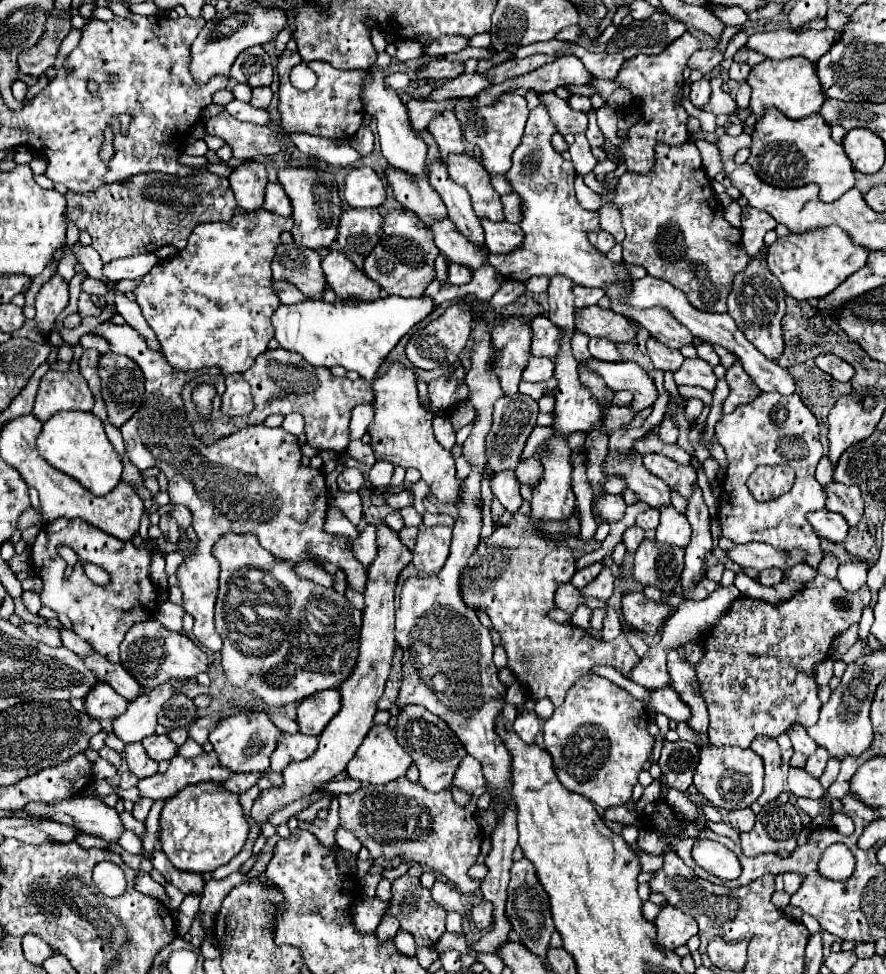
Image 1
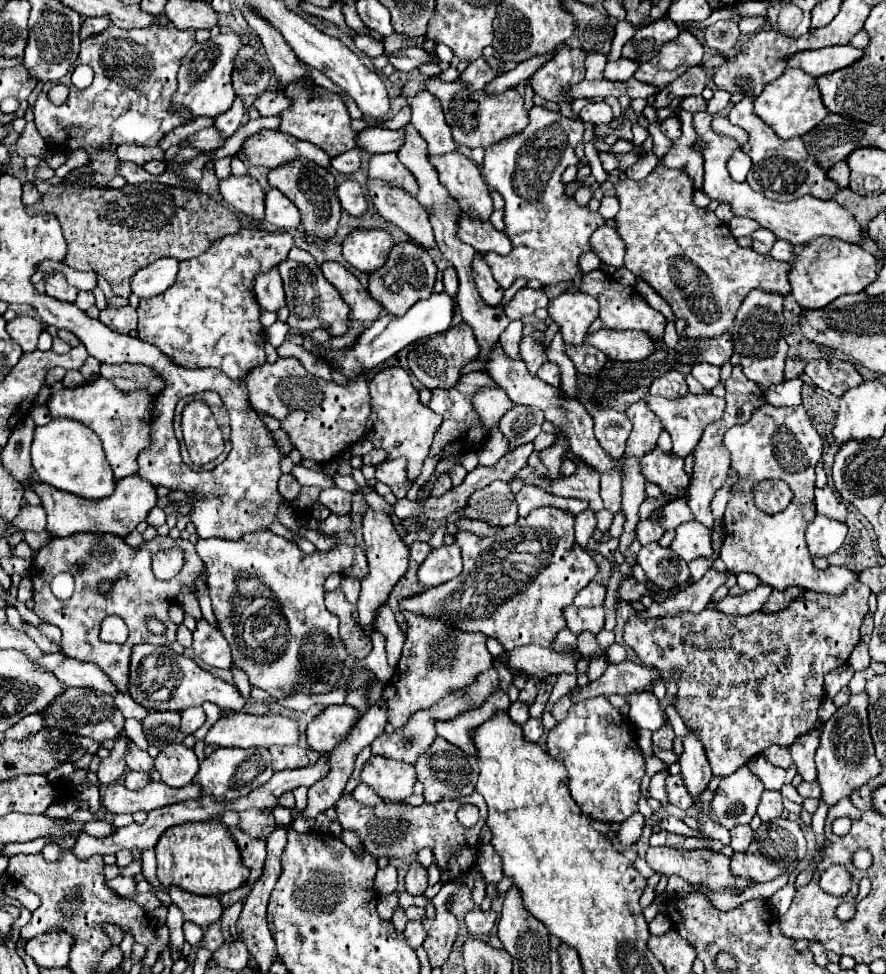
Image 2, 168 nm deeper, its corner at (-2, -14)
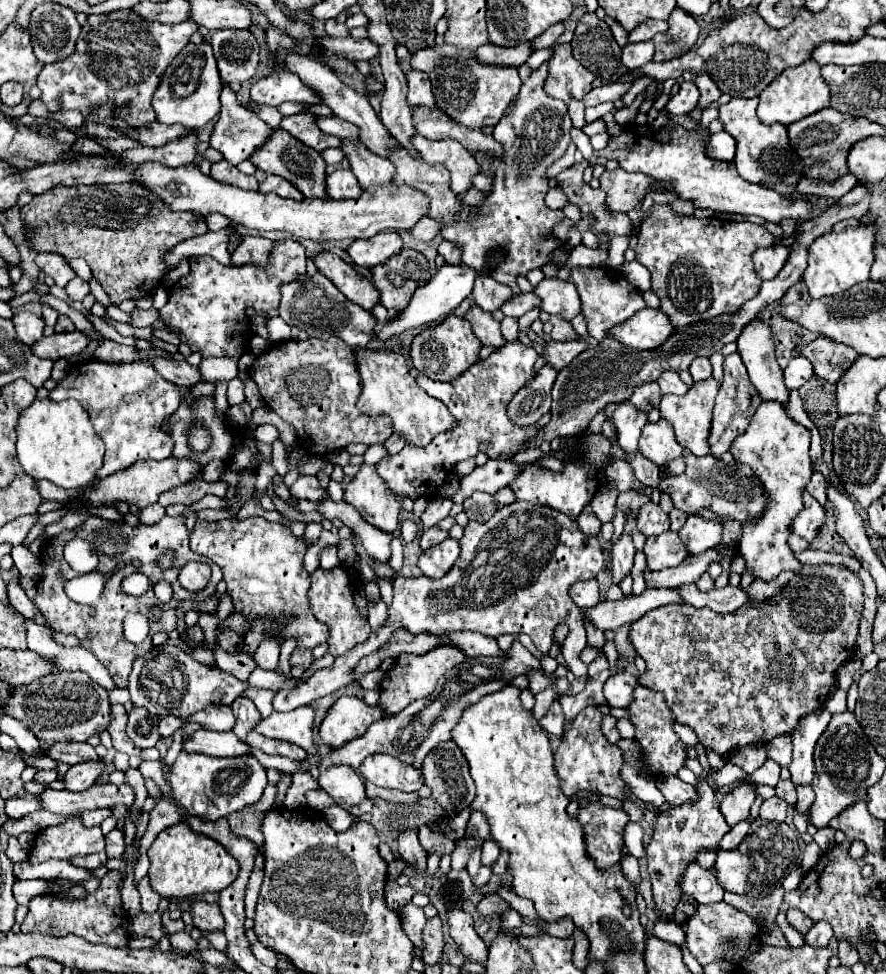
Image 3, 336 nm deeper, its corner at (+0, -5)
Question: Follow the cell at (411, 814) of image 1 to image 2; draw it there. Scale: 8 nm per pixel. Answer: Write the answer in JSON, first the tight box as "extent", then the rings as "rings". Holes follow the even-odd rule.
{"extent":[334,791,488,883],"rings":[[[476,791],[468,797],[460,797],[460,799],[452,799],[452,801],[440,801],[440,803],[434,803],[434,805],[424,803],[420,807],[398,805],[394,801],[386,801],[382,805],[368,807],[368,805],[358,803],[352,797],[352,793],[344,793],[338,799],[338,803],[334,805],[334,809],[338,813],[340,825],[344,829],[358,831],[364,849],[378,859],[380,857],[388,857],[388,859],[406,857],[406,855],[418,853],[422,847],[430,847],[434,851],[436,865],[442,869],[442,883],[448,883],[450,877],[466,873],[472,867],[472,863],[476,861],[476,853],[478,853],[478,839],[480,839],[481,829],[486,823],[486,817],[488,817],[486,801]],[[466,803],[472,803],[480,809],[480,819],[470,829],[460,825],[460,821],[456,819],[456,811]]]}

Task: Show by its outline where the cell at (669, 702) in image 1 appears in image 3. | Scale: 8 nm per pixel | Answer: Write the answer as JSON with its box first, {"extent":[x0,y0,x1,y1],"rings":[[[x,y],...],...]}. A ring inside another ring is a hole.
{"extent":[604,672,640,708],"rings":[[[620,672],[604,682],[604,696],[612,708],[628,708],[634,700],[634,690],[640,686],[640,678],[630,672]]]}

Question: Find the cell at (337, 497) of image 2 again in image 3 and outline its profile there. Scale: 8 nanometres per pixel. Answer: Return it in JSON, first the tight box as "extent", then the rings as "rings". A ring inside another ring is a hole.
{"extent":[290,476,328,502],"rings":[[[300,476],[292,486],[290,486],[292,498],[306,498],[306,500],[314,500],[314,502],[322,502],[324,498],[328,498],[328,492],[320,486],[320,480],[316,476]]]}

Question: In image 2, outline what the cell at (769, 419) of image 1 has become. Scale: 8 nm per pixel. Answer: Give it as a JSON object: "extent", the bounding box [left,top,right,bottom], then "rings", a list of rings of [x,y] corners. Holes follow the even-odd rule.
{"extent":[720,403,856,595],"rings":[[[764,403],[746,425],[736,425],[726,431],[724,445],[732,455],[732,469],[740,475],[740,481],[732,487],[732,499],[722,521],[726,537],[720,559],[726,569],[736,575],[742,571],[752,573],[760,579],[760,585],[770,585],[778,591],[796,585],[808,591],[840,595],[848,585],[856,583],[856,573],[846,567],[816,569],[806,547],[804,531],[808,521],[816,515],[814,465],[822,457],[824,441],[812,427],[804,407],[774,407]],[[764,479],[780,479],[792,487],[794,499],[784,511],[768,515],[754,505],[754,485]]]}

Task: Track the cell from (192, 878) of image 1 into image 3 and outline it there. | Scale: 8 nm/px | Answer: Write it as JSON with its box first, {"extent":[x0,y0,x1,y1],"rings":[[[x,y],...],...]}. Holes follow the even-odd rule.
{"extent":[190,900,224,930],"rings":[[[194,900],[190,904],[190,914],[198,930],[220,930],[224,928],[224,918],[218,904],[208,904],[204,900]]]}

